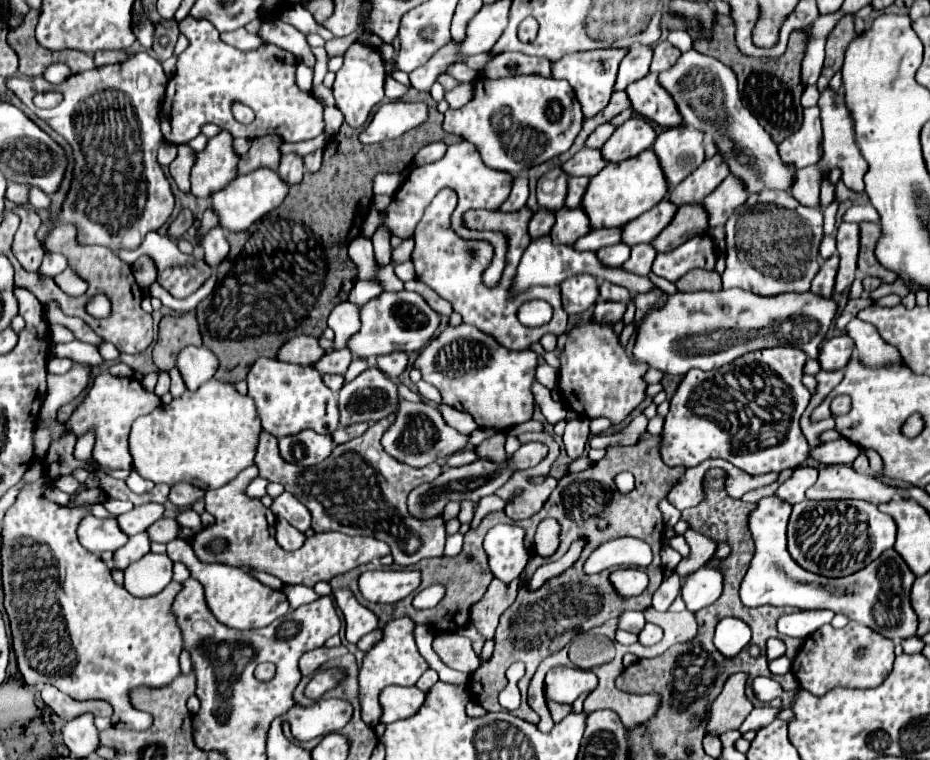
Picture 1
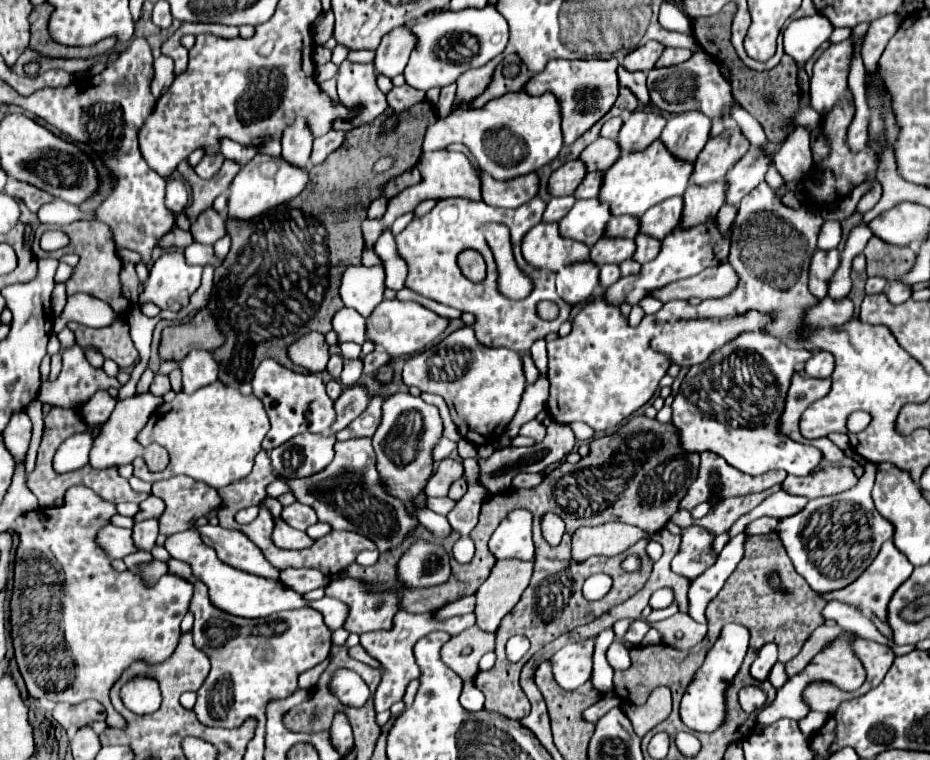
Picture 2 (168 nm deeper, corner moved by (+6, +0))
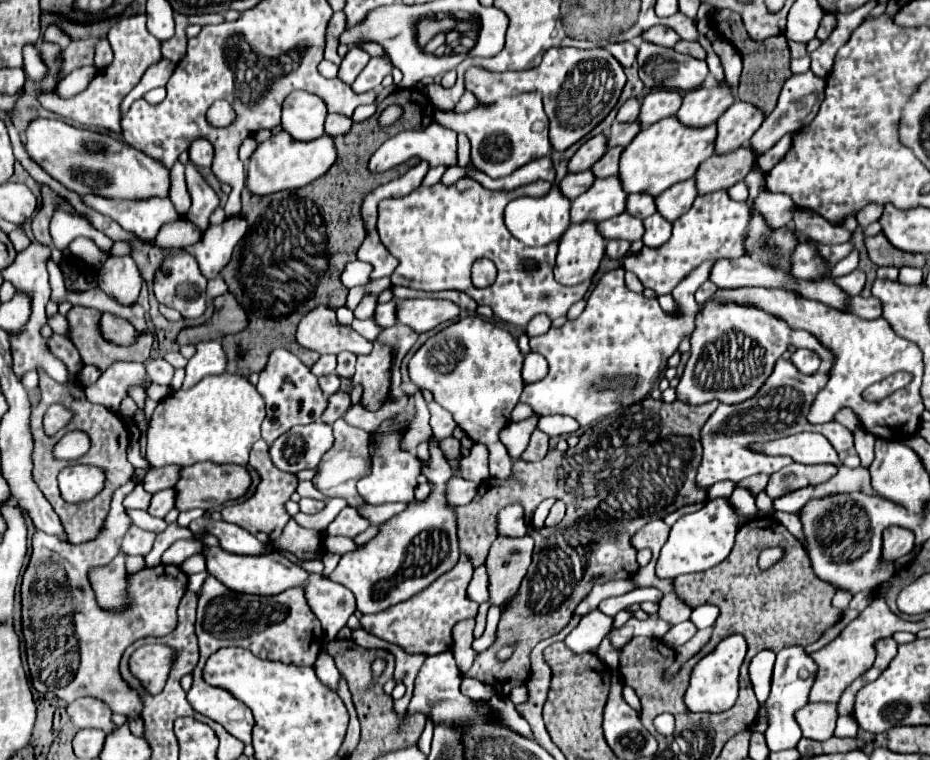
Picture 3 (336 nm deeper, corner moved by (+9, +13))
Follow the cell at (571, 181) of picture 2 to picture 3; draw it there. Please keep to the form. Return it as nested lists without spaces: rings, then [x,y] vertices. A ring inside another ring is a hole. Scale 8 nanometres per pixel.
[[[595,135],[591,137],[589,141],[585,141],[577,153],[569,159],[569,165],[567,165],[567,171],[569,173],[581,173],[585,169],[589,169],[603,153],[605,153],[607,145],[605,145],[605,135]]]

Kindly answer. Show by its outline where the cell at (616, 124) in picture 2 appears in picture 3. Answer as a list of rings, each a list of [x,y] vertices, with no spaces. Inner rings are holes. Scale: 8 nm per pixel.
[[[627,99],[621,107],[619,107],[619,111],[617,111],[617,121],[619,123],[633,123],[635,121],[635,117],[637,117],[637,113],[639,113],[639,99]]]

